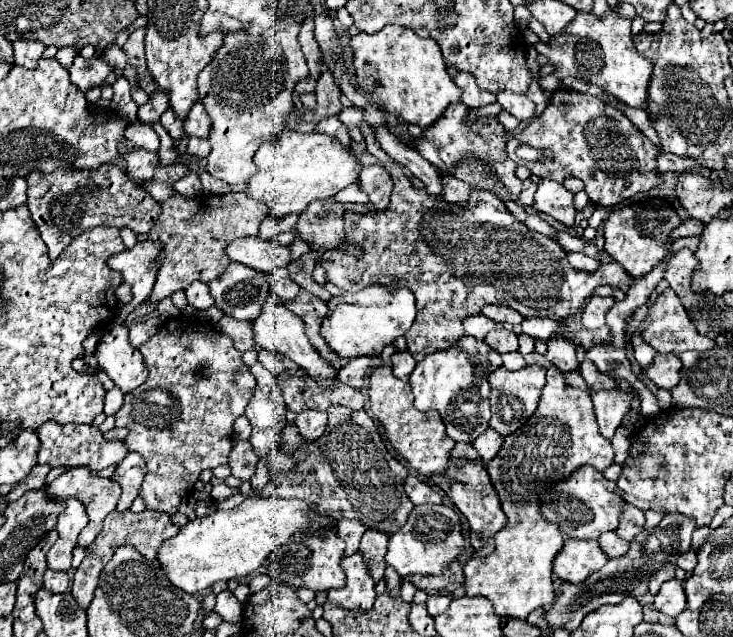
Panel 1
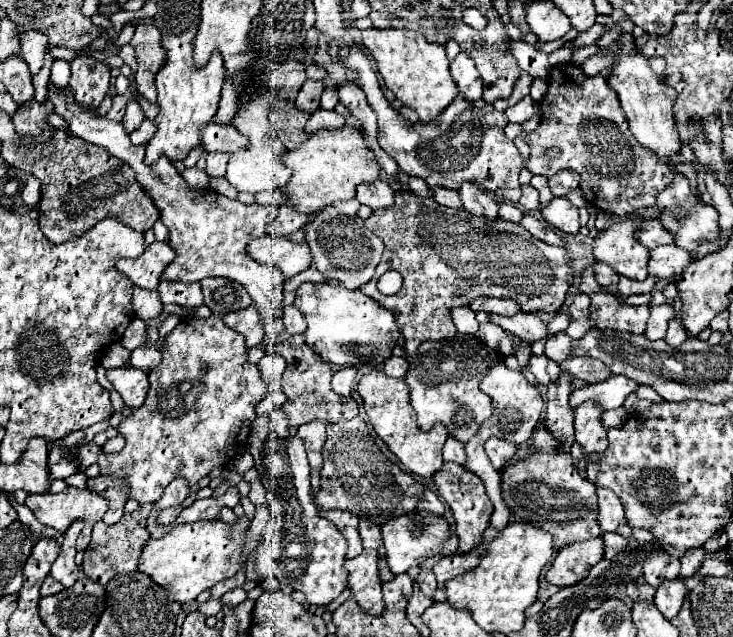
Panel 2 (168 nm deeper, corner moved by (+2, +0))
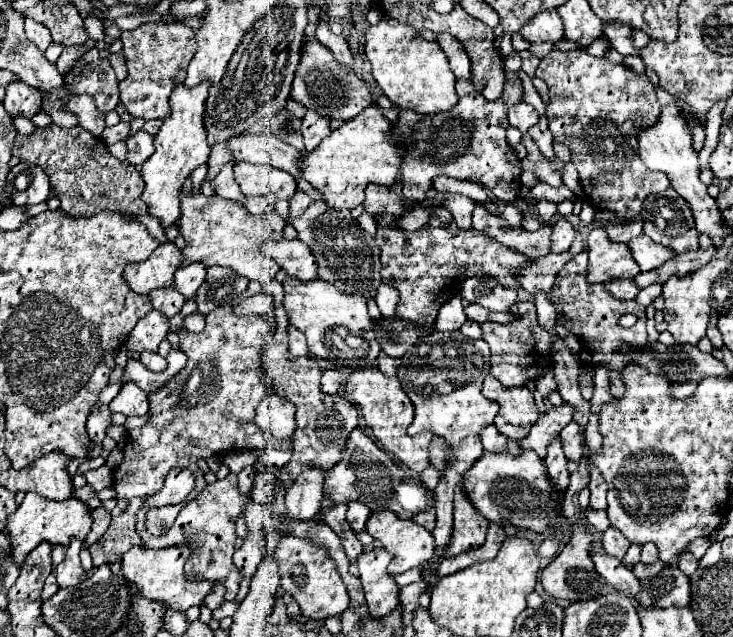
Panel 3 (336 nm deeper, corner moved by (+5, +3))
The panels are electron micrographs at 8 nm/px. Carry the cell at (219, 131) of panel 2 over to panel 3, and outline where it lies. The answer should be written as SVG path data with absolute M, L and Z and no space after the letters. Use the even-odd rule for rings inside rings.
M272 133L238 135L226 143L236 159L242 159L248 163L270 163L278 169L288 171L290 175L296 175L300 169L302 153L282 143L280 139L276 139Z

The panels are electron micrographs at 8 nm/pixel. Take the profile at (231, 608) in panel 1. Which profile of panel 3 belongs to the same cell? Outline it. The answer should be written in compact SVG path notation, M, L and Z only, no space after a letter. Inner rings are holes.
M230 473L228 477L224 477L224 479L220 479L212 485L206 485L206 489L182 509L174 527L162 537L154 537L145 529L145 514L149 510L148 505L150 505L148 499L150 499L150 496L147 497L143 507L140 507L138 513L136 513L136 530L138 535L142 537L142 545L146 549L164 549L164 547L170 547L170 545L188 545L190 557L188 557L186 567L184 567L186 577L190 581L222 583L226 587L226 599L234 601L236 595L238 595L238 589L240 589L240 581L242 581L240 571L232 563L234 543L236 543L236 519L242 515L246 503L252 499L250 493L248 495L240 493L238 477L234 473Z

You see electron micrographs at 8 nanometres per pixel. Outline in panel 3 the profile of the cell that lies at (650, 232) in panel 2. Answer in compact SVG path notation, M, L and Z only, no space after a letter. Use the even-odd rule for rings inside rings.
M622 221L622 223L606 223L604 229L608 231L608 237L614 241L614 243L626 243L634 237L638 237L644 229L642 229L642 221Z

